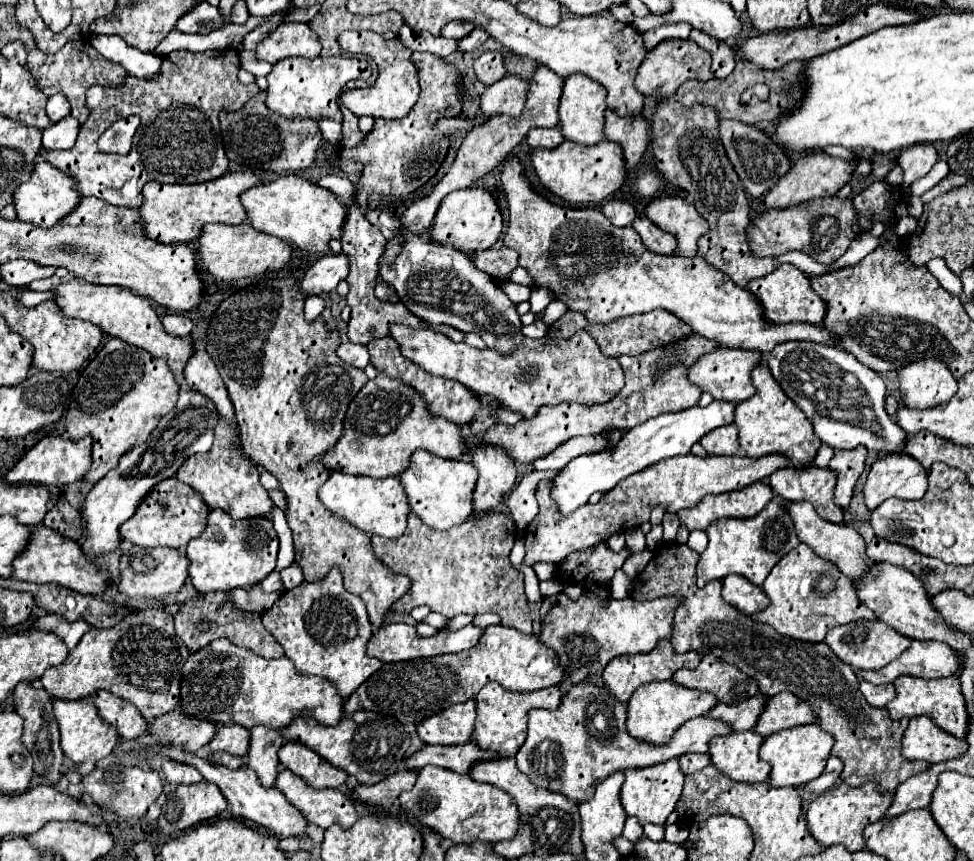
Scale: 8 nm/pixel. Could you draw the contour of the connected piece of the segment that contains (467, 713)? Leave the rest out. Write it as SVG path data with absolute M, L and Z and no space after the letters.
M464 701L428 717L418 725L418 735L428 745L464 745L474 735L476 701Z

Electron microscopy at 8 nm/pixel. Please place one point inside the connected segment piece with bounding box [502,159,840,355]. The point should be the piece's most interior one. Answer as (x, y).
(605, 272)

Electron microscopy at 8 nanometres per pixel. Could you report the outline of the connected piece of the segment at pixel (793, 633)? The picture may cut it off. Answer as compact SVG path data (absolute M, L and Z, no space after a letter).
M800 543L792 549L776 567L770 571L764 581L764 593L770 599L770 605L754 613L756 623L772 625L780 635L800 639L800 641L822 641L826 633L838 625L846 625L858 619L876 621L874 613L858 599L852 581L832 563L818 557L808 545Z

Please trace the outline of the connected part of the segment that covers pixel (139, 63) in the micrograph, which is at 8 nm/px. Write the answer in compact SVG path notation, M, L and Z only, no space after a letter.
M94 35L92 45L102 57L122 65L128 71L128 75L134 75L138 79L152 79L162 63L162 57L130 47L128 43L124 43L124 39L116 35Z

